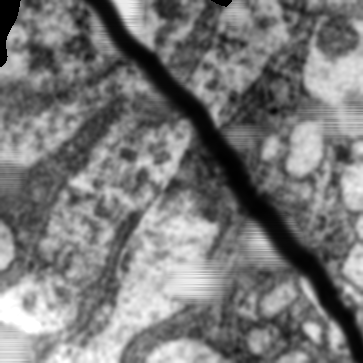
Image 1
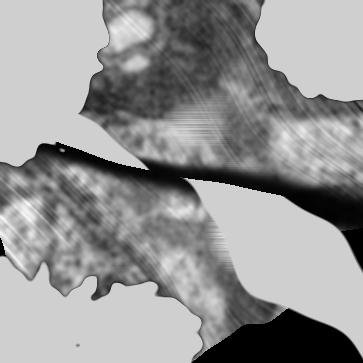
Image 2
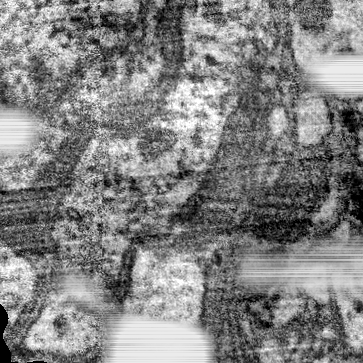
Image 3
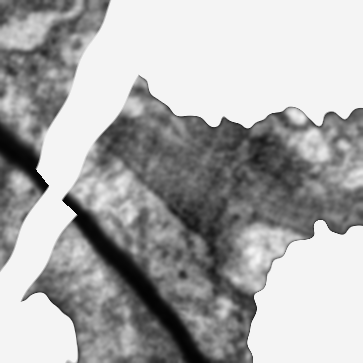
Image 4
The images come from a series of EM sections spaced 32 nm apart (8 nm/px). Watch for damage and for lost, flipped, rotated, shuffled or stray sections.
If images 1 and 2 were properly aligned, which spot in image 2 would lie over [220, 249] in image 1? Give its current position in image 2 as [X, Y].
[294, 100]

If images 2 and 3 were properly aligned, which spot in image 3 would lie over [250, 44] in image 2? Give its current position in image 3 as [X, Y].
[271, 234]

